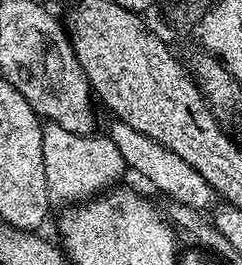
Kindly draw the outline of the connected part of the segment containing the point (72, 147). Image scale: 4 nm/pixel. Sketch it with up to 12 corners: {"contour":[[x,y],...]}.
{"contour":[[43,123],[52,204],[86,201],[128,170],[106,134]]}

